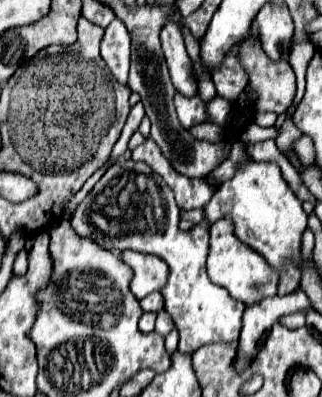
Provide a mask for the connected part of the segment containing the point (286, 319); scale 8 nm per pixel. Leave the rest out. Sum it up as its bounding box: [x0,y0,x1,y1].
[278,312,304,330]

